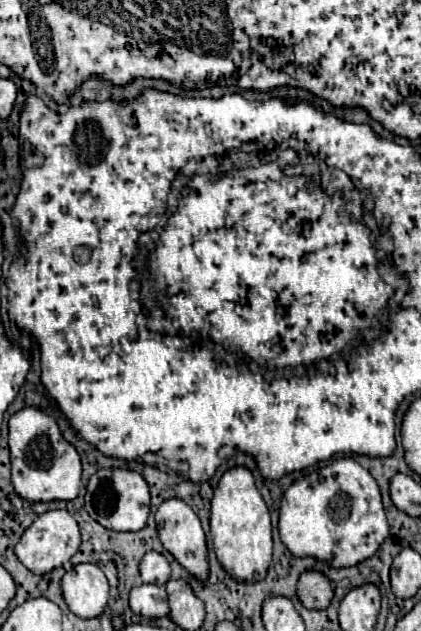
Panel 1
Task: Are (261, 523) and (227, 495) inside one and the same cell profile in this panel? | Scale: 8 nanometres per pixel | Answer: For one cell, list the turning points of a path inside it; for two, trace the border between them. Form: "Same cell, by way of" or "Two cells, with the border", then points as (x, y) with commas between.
Same cell, by way of (255, 532), (249, 524), (237, 516)

